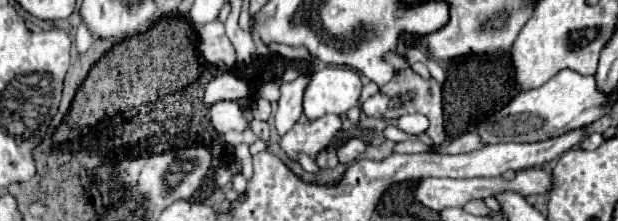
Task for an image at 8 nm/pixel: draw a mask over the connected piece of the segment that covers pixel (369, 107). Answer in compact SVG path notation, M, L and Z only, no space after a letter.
M404 68L404 70L398 70L394 74L394 78L384 84L372 98L368 98L364 102L364 114L368 116L374 116L374 118L400 118L404 114L414 114L414 112L420 112L424 116L430 118L430 128L426 130L426 134L438 144L438 142L444 142L446 140L446 132L444 132L444 116L442 116L442 90L440 90L440 84L434 80L434 78L422 78L418 76L412 68Z

